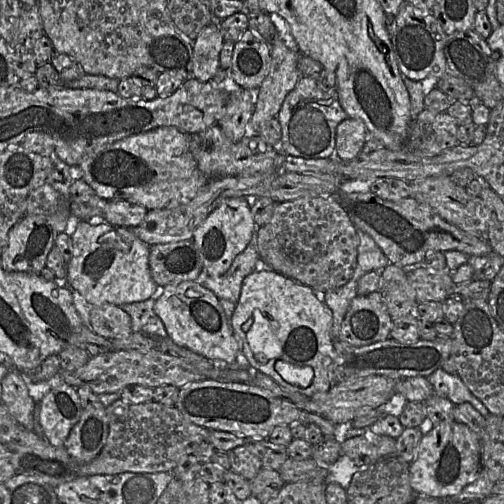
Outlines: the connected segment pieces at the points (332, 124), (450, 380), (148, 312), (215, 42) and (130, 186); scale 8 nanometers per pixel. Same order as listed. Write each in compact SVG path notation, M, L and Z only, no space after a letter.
M302 76L287 94L277 114L282 137L278 151L308 159L333 158L336 146L336 130L348 115L340 104L336 89L321 90L312 76Z
M442 368L426 377L435 395L448 398L453 404L470 403L484 417L490 415L485 405L468 389L458 374L449 374Z
M157 287L152 296L146 300L120 306L131 318L132 331L141 332L157 338L165 338L168 336L162 320L154 312L153 308L162 287Z
M219 23L205 26L193 41L192 77L202 82L212 80L220 68L220 52L224 43Z
M158 127L118 140L94 150L82 160L79 164L82 178L94 190L94 195L107 201L126 199L144 206L147 210L186 204L210 181L197 167L189 148L189 135L174 127Z

